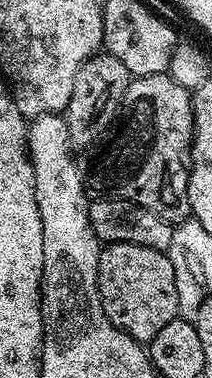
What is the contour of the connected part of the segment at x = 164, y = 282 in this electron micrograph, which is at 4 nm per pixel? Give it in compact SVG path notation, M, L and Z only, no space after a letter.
M132 243L107 244L98 255L98 294L108 320L143 343L150 342L180 313L176 275L169 256L161 249Z

